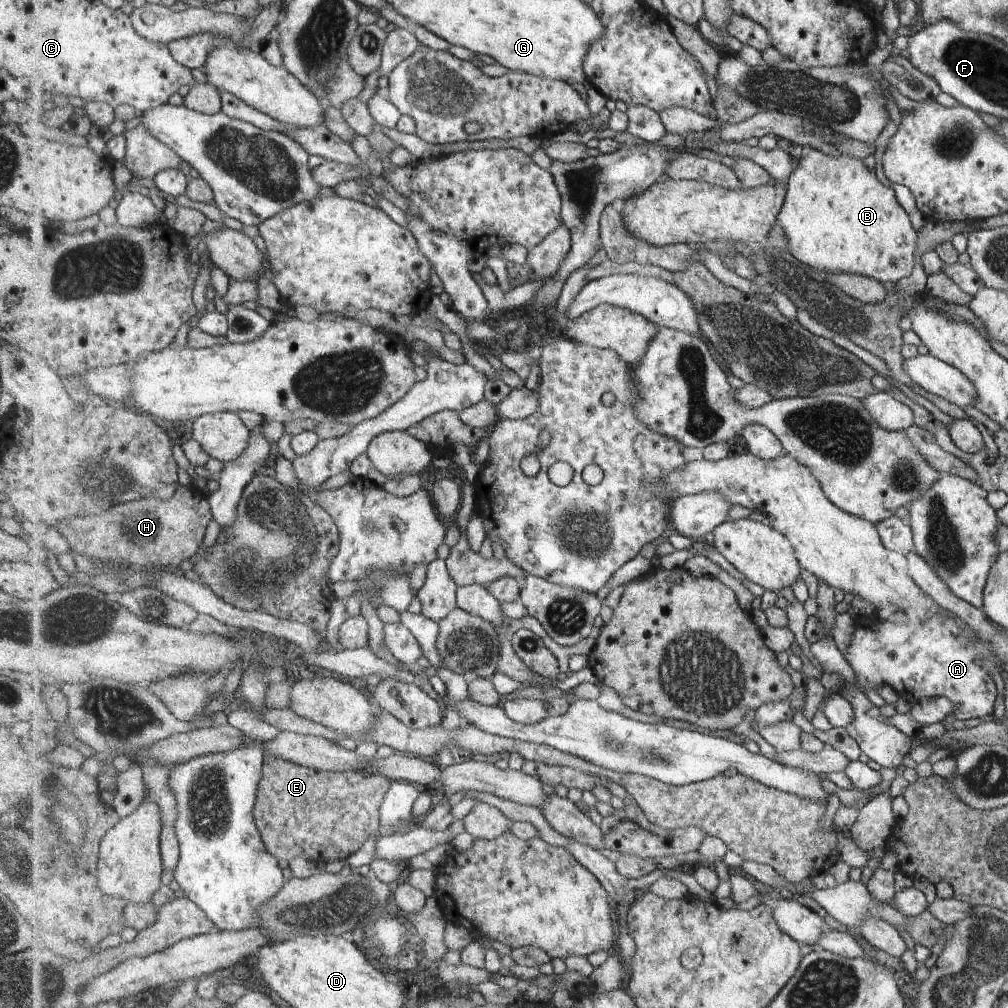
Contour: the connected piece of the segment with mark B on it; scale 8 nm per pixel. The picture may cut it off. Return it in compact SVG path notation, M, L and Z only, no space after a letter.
M812 148L789 176L778 222L786 232L789 250L799 260L825 274L855 273L874 278L881 284L895 283L911 274L917 234L913 232L907 214L897 204L893 190L885 188L861 158L844 153L830 155Z

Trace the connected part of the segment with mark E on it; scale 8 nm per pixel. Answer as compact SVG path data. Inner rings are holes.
M271 753L265 754L265 759L263 763L262 779L258 782L258 802L254 808L254 815L256 818L256 823L258 824L259 830L262 832L262 837L266 847L269 849L270 853L273 853L278 858L283 858L283 860L292 861L295 857L308 857L316 861L317 863L325 863L332 860L344 859L349 856L351 852L359 850L365 840L376 834L380 828L380 810L382 809L382 804L384 803L386 794L391 788L392 781L386 777L368 774L365 770L363 771L343 771L343 772L331 772L331 771L317 771L309 767L304 767L303 765L298 765L293 761L281 758L279 755L274 755Z

